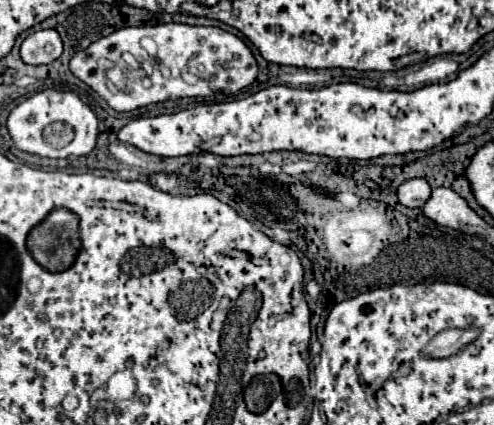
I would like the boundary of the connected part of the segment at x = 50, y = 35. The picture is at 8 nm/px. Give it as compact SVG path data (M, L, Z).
M38 30L30 34L20 48L20 56L26 64L50 64L62 54L62 40L56 30Z

